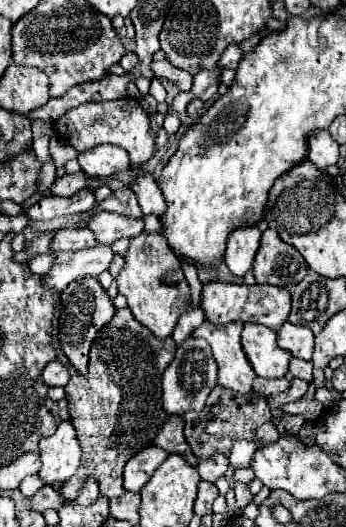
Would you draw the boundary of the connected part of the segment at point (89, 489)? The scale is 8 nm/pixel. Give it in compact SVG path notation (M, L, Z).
M89 478L89 480L85 482L85 486L81 488L81 494L79 494L79 498L77 498L75 502L77 502L77 504L81 504L81 506L93 504L93 502L95 502L95 498L97 498L97 494L99 494L97 482L95 482L93 478Z

